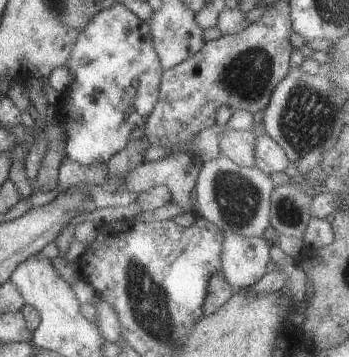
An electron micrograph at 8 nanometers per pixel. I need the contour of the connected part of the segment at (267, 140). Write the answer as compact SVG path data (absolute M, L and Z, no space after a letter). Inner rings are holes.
M258 128L257 132L256 166L266 174L271 174L275 171L284 172L290 163L286 152L265 131Z

